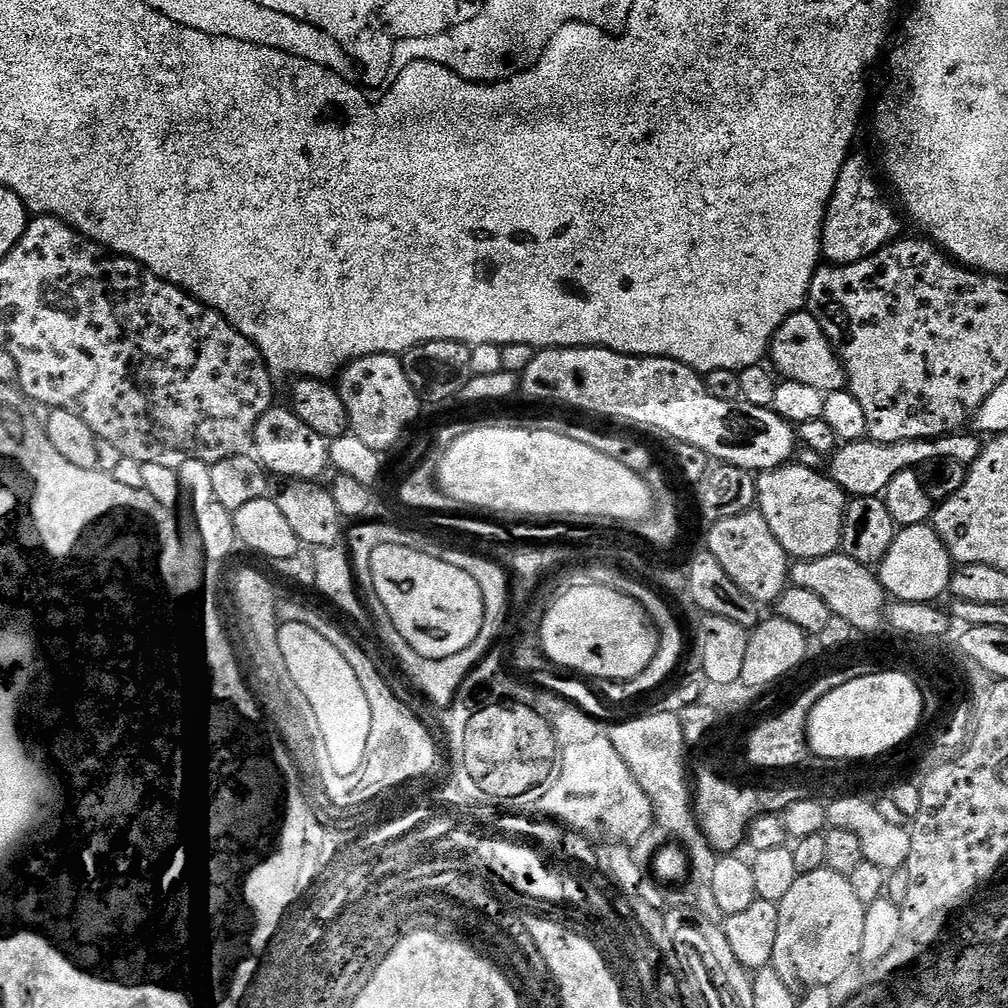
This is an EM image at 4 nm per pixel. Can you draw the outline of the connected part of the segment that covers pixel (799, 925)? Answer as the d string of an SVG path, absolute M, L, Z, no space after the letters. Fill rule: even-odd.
M827 866L805 876L797 875L779 906L776 955L792 967L805 986L832 986L856 959L861 959L866 905L854 894L849 877Z

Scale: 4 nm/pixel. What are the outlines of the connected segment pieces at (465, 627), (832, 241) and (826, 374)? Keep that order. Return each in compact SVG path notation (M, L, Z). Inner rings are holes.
M380 544L377 548L371 549L371 556L371 591L376 592L382 600L401 638L413 651L423 658L436 660L458 655L471 646L478 637L478 630L482 630L484 603L478 582L474 582L474 578L470 578L466 570L458 570L458 566L454 566L451 559L439 560L418 550L406 550L406 546Z
M849 155L848 161L842 166L836 189L824 215L820 247L823 259L832 266L865 260L901 235L900 220L895 210L888 205L875 174L868 169L867 162L856 155Z
M801 310L790 318L786 318L786 322L772 339L770 360L771 356L775 371L783 379L806 382L806 386L814 386L814 390L822 390L826 394L845 391L844 365L840 363L836 349L826 338L819 320L814 319L811 312L807 310Z

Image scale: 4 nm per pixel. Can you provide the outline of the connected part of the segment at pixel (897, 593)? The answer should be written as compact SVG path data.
M931 523L900 528L886 558L878 565L880 585L896 602L905 600L931 604L939 601L939 596L951 589L953 571L952 555L946 550L942 538Z

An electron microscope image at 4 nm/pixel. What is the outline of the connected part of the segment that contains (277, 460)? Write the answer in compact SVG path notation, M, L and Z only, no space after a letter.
M274 406L258 418L256 427L256 447L254 455L264 466L264 471L273 477L285 476L285 481L307 480L309 482L319 481L324 471L329 471L332 459L330 450L332 445L326 437L318 434L311 426L306 426L302 418L292 411L291 407Z

